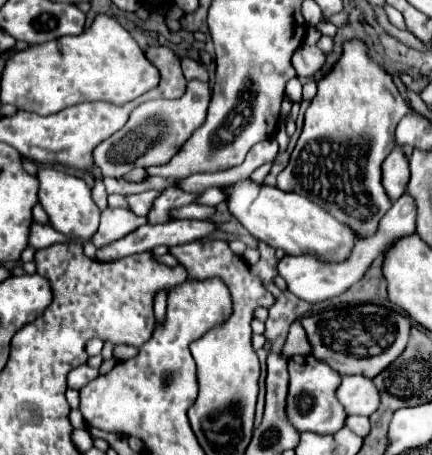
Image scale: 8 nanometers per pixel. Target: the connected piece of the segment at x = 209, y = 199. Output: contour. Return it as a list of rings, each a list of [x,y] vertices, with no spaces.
[[[209,187],[207,191],[203,191],[197,199],[195,199],[195,203],[201,203],[201,205],[211,205],[211,207],[215,207],[217,203],[221,203],[221,201],[225,201],[225,195],[221,193],[221,189],[217,189],[217,187]]]

